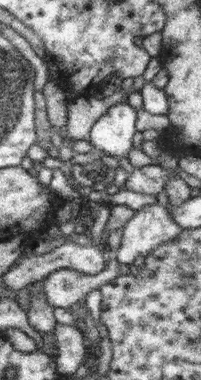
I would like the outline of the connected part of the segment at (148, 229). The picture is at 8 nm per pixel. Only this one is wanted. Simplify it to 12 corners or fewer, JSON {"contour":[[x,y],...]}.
{"contour":[[159,203],[136,210],[113,254],[130,265],[183,228]]}

